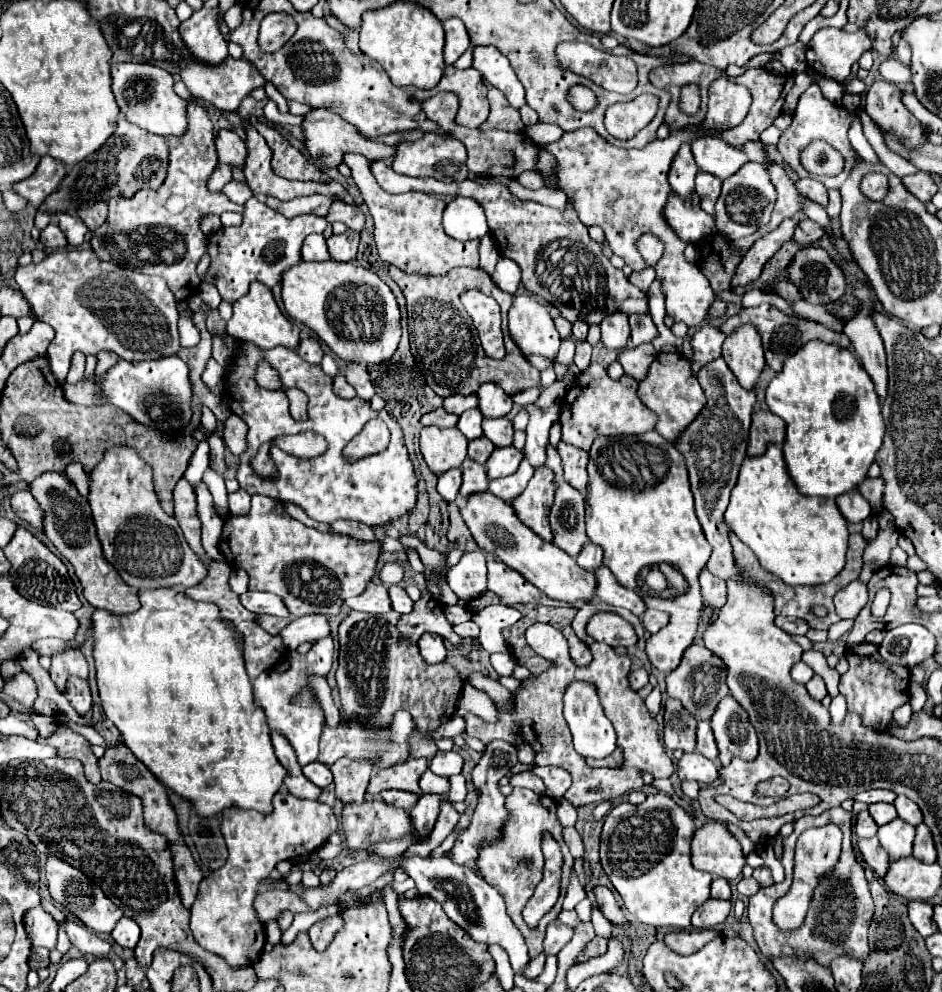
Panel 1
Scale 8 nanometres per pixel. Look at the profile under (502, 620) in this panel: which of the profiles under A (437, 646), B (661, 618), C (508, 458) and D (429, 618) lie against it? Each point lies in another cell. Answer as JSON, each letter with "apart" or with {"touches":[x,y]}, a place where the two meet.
{"A":"apart","B":"apart","C":"apart","D":"apart"}

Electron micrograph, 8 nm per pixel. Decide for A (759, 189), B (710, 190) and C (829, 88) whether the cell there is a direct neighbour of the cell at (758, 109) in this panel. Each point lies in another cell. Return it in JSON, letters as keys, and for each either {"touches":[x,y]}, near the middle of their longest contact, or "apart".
{"A":"apart","B":"apart","C":"apart"}

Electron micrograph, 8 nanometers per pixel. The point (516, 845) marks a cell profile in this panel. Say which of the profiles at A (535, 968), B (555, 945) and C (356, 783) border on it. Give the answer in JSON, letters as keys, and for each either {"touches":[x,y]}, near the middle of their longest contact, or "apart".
{"A":{"touches":[537,955]},"B":{"touches":[545,934]},"C":"apart"}

